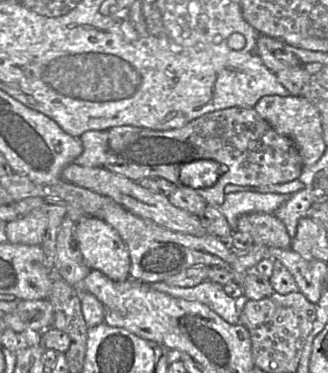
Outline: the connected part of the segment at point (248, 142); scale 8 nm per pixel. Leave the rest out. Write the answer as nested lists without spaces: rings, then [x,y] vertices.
[[[230,107],[230,108],[213,111],[190,121],[181,128],[175,128],[170,130],[151,130],[147,128],[134,127],[134,126],[120,126],[120,127],[110,128],[107,131],[107,133],[108,133],[108,151],[106,155],[106,161],[103,167],[113,173],[129,178],[134,182],[138,182],[143,178],[160,177],[178,186],[178,185],[182,185],[179,181],[180,168],[182,167],[182,165],[196,160],[212,160],[218,162],[223,167],[223,173],[221,174],[217,182],[211,187],[196,190],[198,194],[202,196],[202,198],[205,200],[207,205],[212,205],[215,207],[220,207],[224,202],[226,196],[226,194],[224,193],[224,189],[229,184],[235,184],[239,186],[252,186],[252,187],[258,187],[267,184],[284,184],[287,182],[291,182],[295,179],[298,179],[304,169],[302,157],[296,145],[293,143],[293,141],[286,136],[282,136],[278,134],[270,126],[270,124],[267,121],[265,121],[255,111],[254,107],[251,108]]]

